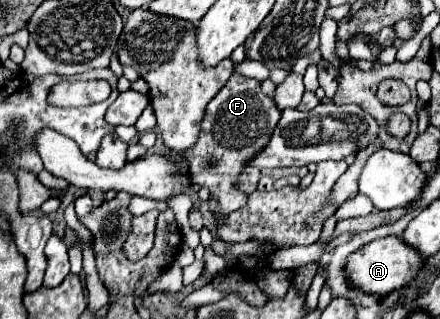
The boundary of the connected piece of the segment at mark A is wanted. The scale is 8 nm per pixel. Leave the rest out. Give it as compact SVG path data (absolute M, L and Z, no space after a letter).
M383 237L383 239L375 239L371 243L363 245L359 251L351 253L345 259L343 271L355 289L359 289L367 295L383 297L383 295L407 285L417 275L421 265L423 265L423 261L419 259L417 251L409 249L399 237Z

